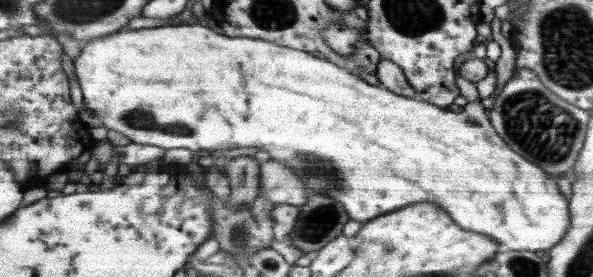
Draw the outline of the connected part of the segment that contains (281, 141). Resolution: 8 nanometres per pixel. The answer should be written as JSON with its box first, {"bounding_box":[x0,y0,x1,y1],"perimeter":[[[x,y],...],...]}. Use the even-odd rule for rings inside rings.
{"bounding_box":[73,21,572,250],"perimeter":[[[201,21],[193,24],[165,25],[157,28],[144,28],[135,30],[115,31],[109,36],[91,39],[82,43],[81,53],[73,63],[73,78],[77,80],[79,88],[84,96],[85,106],[92,110],[95,118],[101,120],[101,124],[108,130],[121,132],[133,143],[152,144],[161,148],[188,148],[193,150],[217,150],[235,147],[259,147],[259,150],[267,152],[271,160],[281,160],[287,164],[301,178],[310,195],[323,194],[332,200],[345,202],[349,206],[349,218],[354,221],[365,223],[372,218],[403,209],[415,202],[435,202],[441,209],[449,210],[465,230],[475,230],[489,236],[508,250],[549,250],[557,245],[567,234],[571,226],[572,212],[567,208],[567,200],[557,190],[557,184],[549,178],[549,174],[543,171],[535,163],[529,162],[523,155],[517,154],[496,133],[488,113],[478,98],[469,102],[461,112],[435,106],[421,99],[407,98],[404,95],[395,94],[383,86],[373,86],[359,75],[353,74],[344,67],[337,66],[329,59],[319,58],[307,51],[297,50],[293,47],[283,47],[278,43],[267,42],[265,39],[249,37],[230,37],[229,35],[217,34],[211,27]],[[175,126],[185,126],[187,130],[175,132]]]}

